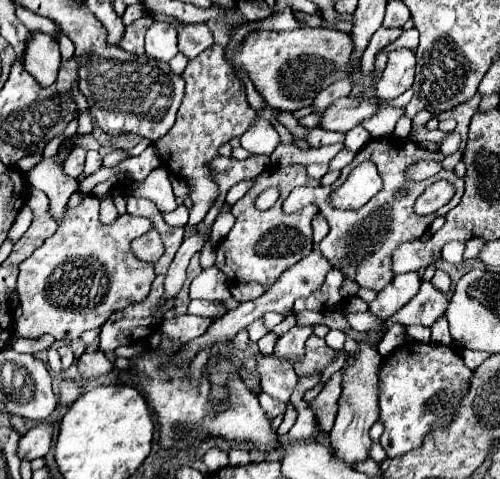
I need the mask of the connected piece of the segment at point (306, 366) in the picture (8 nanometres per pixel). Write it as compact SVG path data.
M311 335L311 337L307 339L303 359L299 359L299 361L293 363L295 373L297 373L299 377L303 377L303 375L317 375L317 373L321 373L321 369L323 369L327 363L331 363L333 355L335 355L335 351L333 351L331 347L327 347L325 339Z

